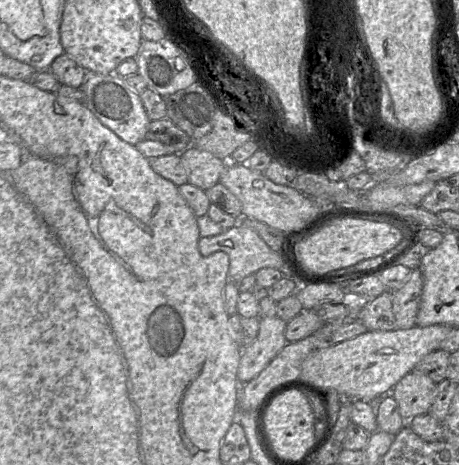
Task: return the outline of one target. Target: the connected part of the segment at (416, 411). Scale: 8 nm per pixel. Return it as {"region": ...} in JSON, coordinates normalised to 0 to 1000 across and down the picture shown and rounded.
{"region":[[[898,796],[854,837],[869,886],[882,905],[935,886],[950,843],[952,826],[930,806]]]}

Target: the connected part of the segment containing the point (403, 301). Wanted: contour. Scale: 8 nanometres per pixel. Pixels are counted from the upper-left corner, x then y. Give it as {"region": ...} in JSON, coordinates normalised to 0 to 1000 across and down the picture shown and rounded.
{"region":[[[913,578],[898,581],[889,604],[856,628],[856,671],[863,708],[891,708],[906,699],[922,624],[922,596]]]}

